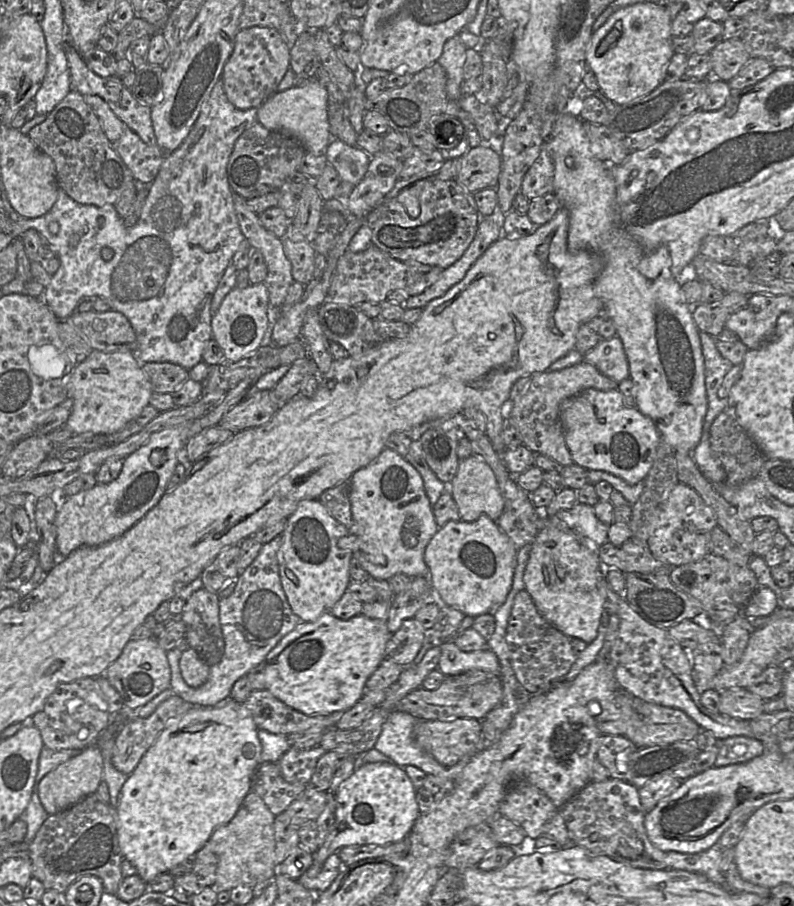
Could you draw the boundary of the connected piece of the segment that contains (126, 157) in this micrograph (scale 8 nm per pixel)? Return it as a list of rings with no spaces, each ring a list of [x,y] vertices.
[[[69,43],[64,52],[68,62],[71,88],[80,93],[98,116],[113,149],[130,169],[136,181],[152,183],[165,159],[159,147],[151,119],[151,107],[139,102],[117,76],[101,77],[88,68],[83,58]]]

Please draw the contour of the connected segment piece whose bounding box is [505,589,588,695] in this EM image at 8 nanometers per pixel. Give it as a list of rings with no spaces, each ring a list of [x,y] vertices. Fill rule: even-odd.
[[[526,589],[514,598],[505,639],[515,676],[523,690],[531,695],[545,692],[564,681],[565,675],[588,646],[583,640],[568,636],[548,623]]]

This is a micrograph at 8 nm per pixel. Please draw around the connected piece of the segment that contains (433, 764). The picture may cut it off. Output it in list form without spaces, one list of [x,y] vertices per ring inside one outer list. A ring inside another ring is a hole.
[[[393,711],[387,718],[374,749],[388,756],[395,764],[401,767],[408,765],[416,766],[427,775],[432,774],[438,777],[440,779],[440,792],[436,794],[436,801],[441,800],[453,789],[456,779],[473,754],[463,757],[454,766],[446,767],[440,764],[432,755],[427,753],[415,739],[414,729],[419,721],[420,719],[407,712]]]

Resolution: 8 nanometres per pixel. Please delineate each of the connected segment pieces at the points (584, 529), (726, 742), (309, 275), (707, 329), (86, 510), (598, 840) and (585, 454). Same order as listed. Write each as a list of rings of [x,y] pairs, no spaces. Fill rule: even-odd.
[[[577,502],[574,507],[559,510],[551,517],[564,521],[576,533],[591,539],[598,546],[608,542],[610,525],[601,522],[596,517],[594,507],[591,505]]]
[[[732,736],[719,742],[719,753],[714,766],[723,767],[750,761],[765,752],[765,745],[757,739],[746,736]]]
[[[288,236],[282,238],[284,253],[292,264],[294,281],[306,286],[314,279],[316,251],[312,243],[293,241]]]
[[[729,292],[720,300],[696,304],[692,308],[692,316],[697,329],[717,338],[725,327],[727,318],[744,307],[748,297],[738,292]]]
[[[183,422],[151,434],[145,444],[123,459],[121,472],[112,482],[97,483],[91,489],[67,498],[61,497],[55,518],[58,558],[68,556],[72,551],[82,546],[99,546],[120,537],[160,501],[167,491],[167,482],[179,464],[178,451],[186,446],[189,425],[190,422]]]
[[[616,778],[604,781],[591,781],[571,797],[561,808],[568,835],[573,845],[588,849],[594,854],[604,854],[613,860],[631,865],[636,868],[653,870],[668,869],[666,852],[651,843],[644,826],[645,814],[640,802],[639,789]]]
[[[589,388],[565,399],[560,405],[560,419],[574,463],[587,470],[609,472],[628,484],[644,480],[653,464],[661,435],[651,418],[625,403],[618,388],[607,391]]]

